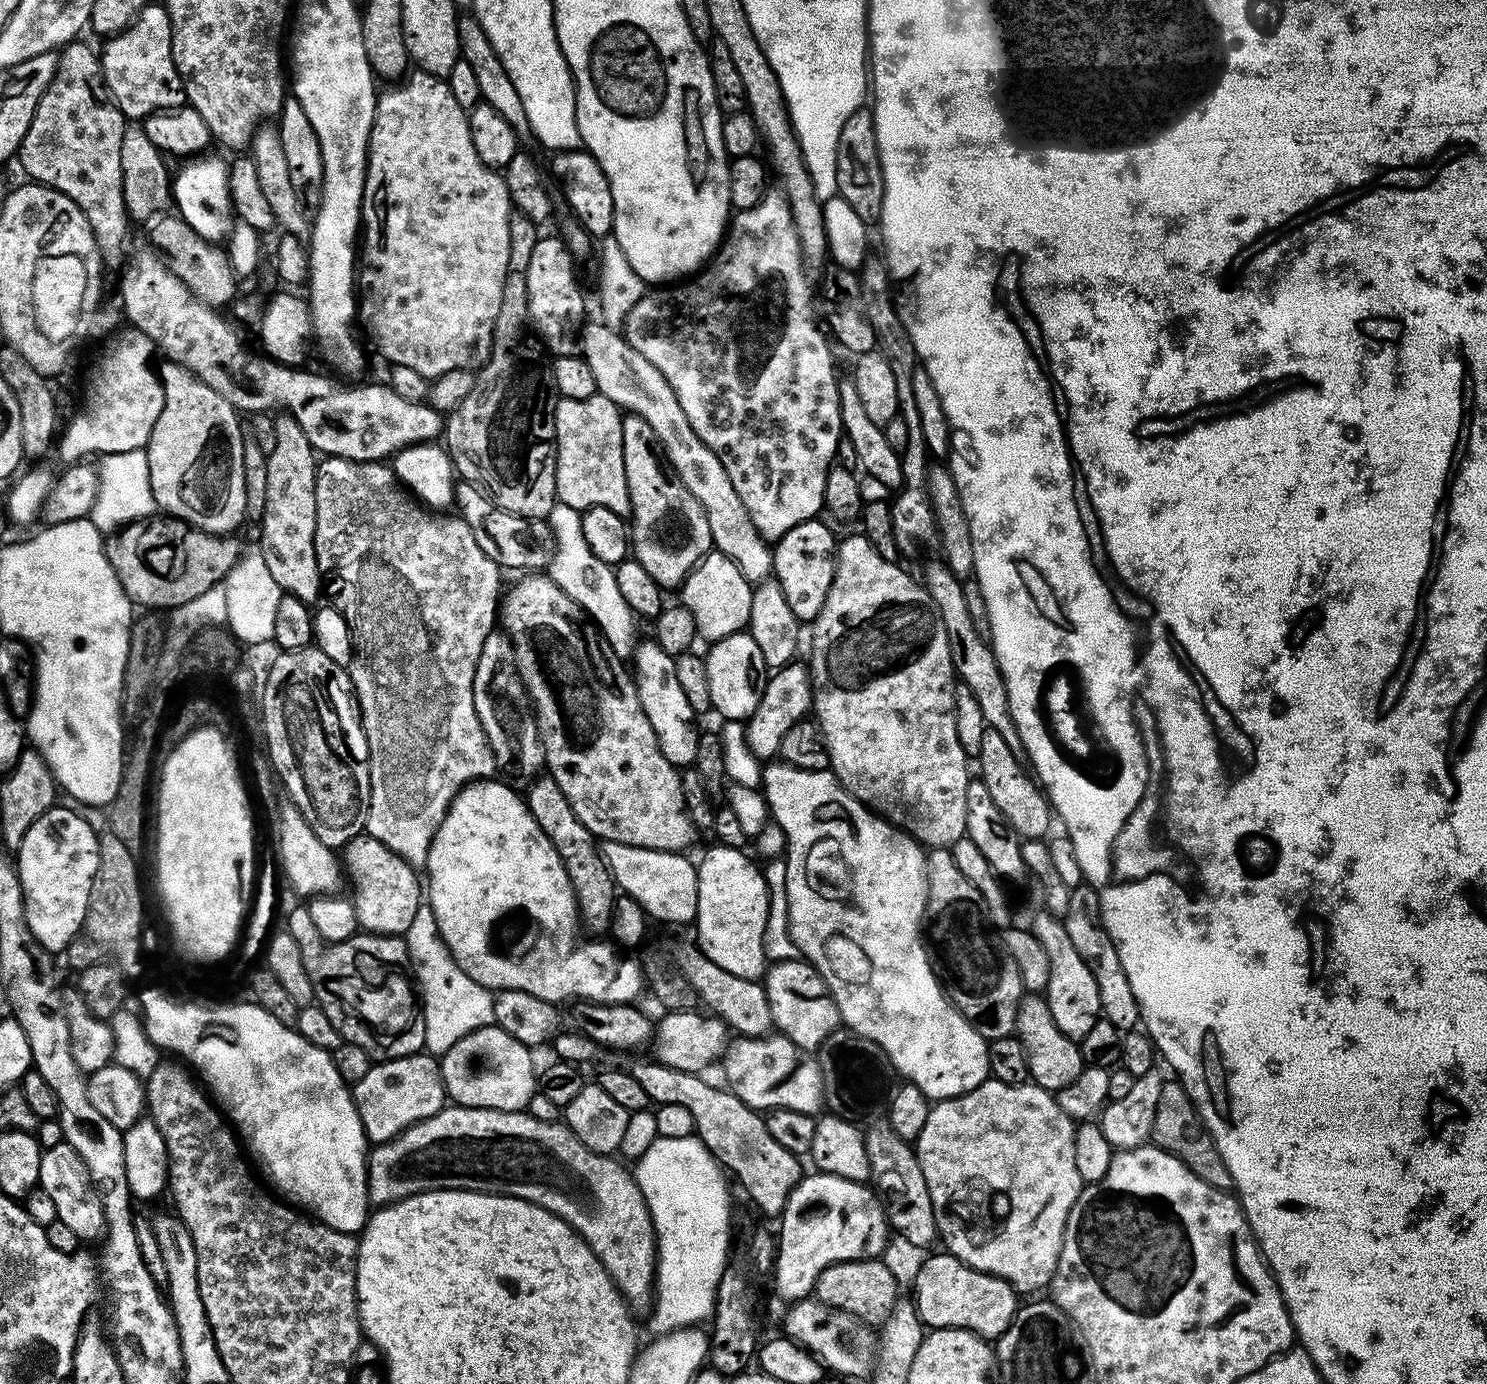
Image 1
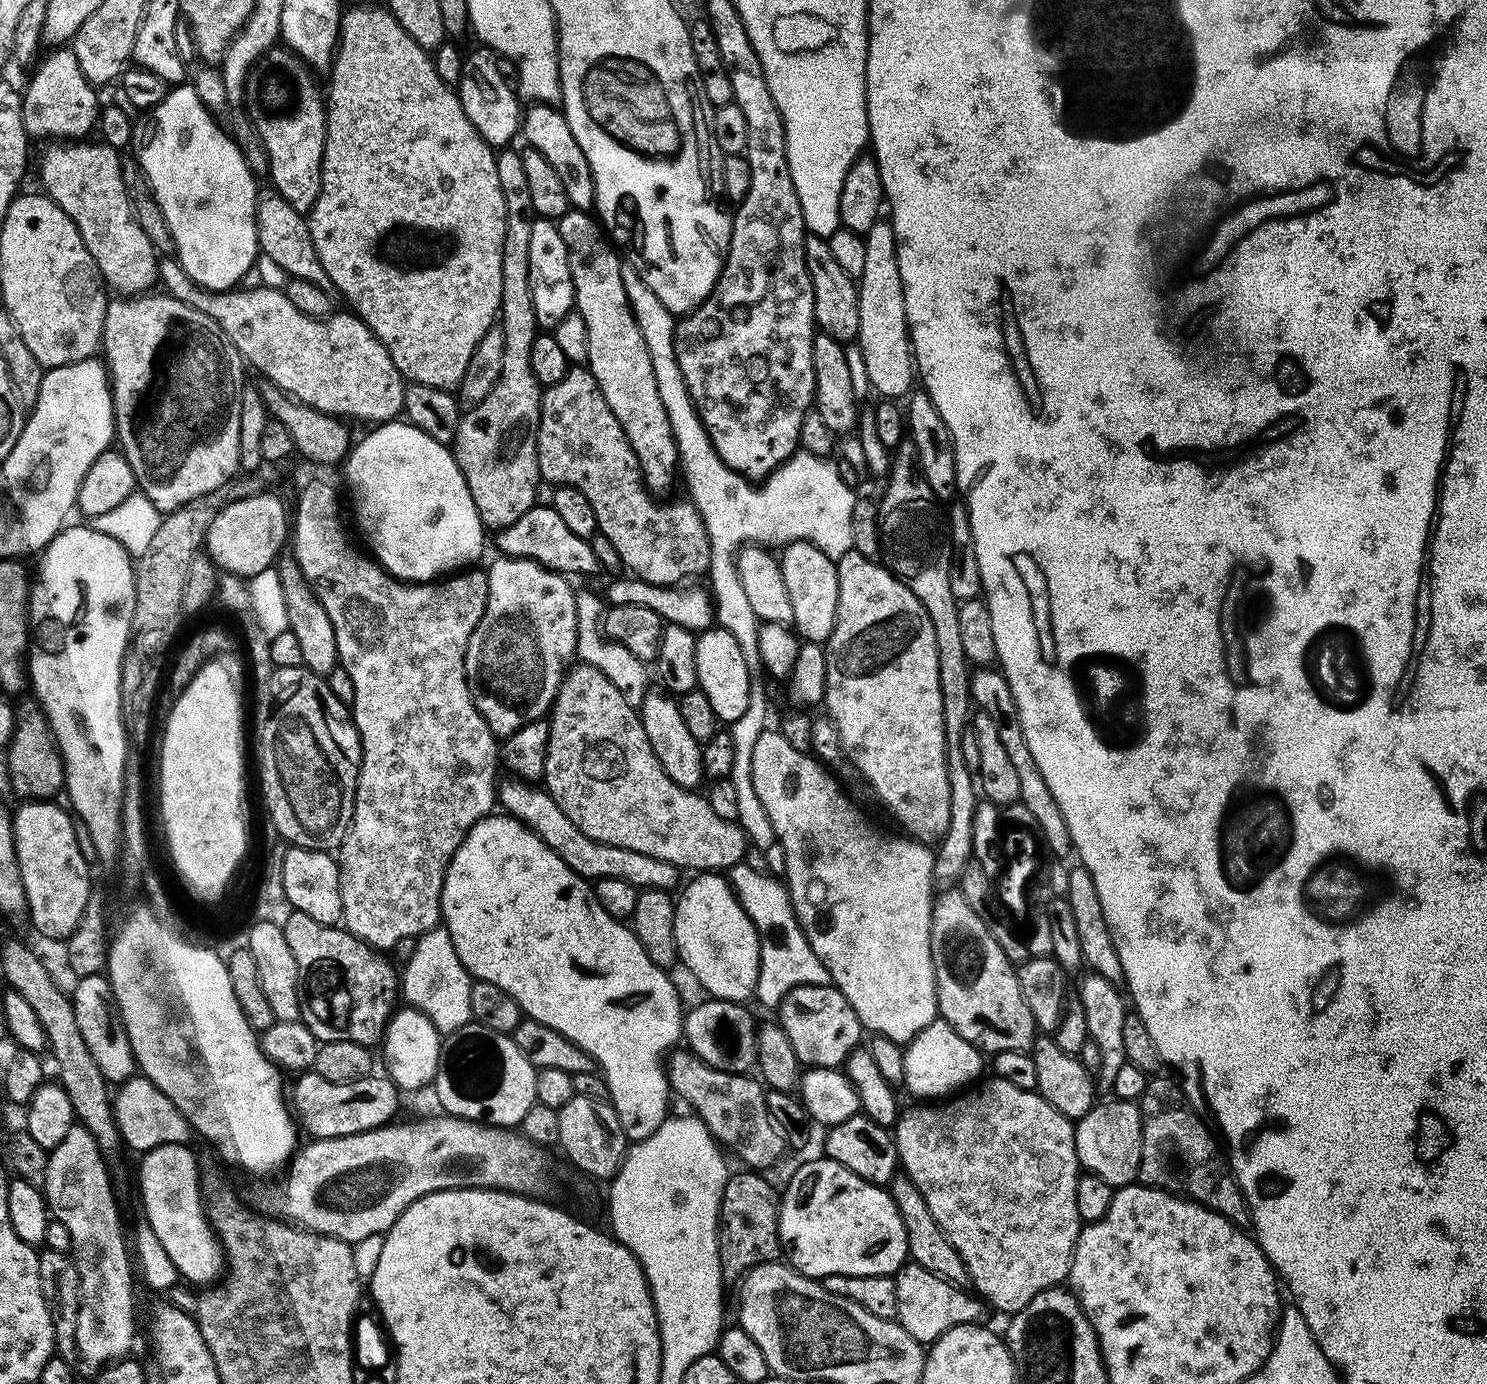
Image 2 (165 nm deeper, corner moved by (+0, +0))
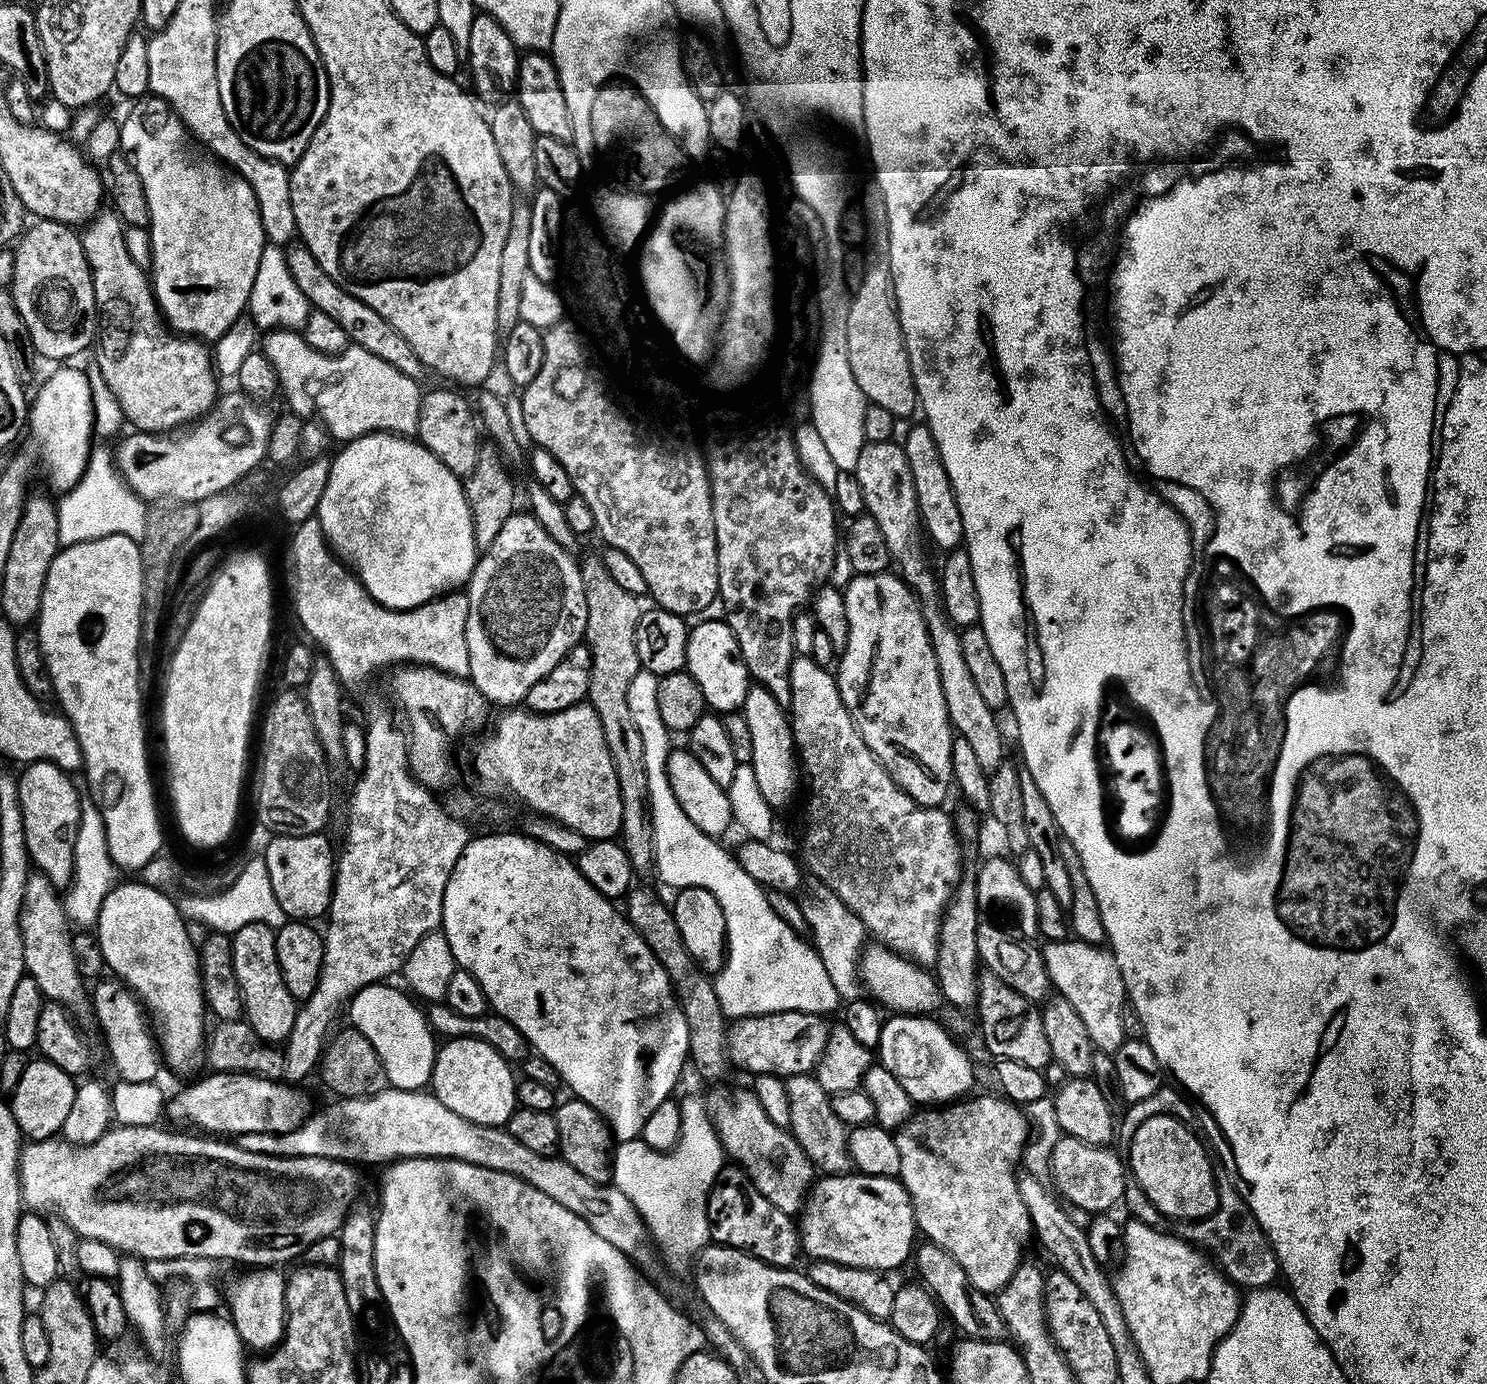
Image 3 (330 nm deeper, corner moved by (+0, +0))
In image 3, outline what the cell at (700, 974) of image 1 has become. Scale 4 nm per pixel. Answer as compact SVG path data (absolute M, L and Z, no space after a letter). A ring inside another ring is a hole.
M815 1075L789 1076L784 1080L787 1097L790 1098L790 1122L792 1137L806 1150L813 1165L824 1174L844 1174L853 1167L854 1161L848 1142L849 1125L838 1118L832 1109L832 1096L818 1082Z

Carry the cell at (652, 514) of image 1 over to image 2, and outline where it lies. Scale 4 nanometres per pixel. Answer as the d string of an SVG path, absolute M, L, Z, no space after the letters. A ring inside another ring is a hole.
M570 210L555 221L555 225L558 234L562 234L562 242L566 242L568 247L575 311L586 324L586 367L598 382L598 390L602 390L606 406L610 406L614 418L618 418L638 458L644 485L649 493L661 494L678 480L680 451L676 449L670 418L666 418L658 386L654 383L650 350L646 350L642 330L638 330L638 322L626 298L626 286L622 286L621 253L614 247L604 225L591 211Z

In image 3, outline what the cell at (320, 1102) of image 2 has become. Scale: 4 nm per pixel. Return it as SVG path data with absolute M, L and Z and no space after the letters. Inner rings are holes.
M212 1072L201 1080L185 1086L181 1092L171 1093L166 1104L166 1116L172 1120L189 1120L197 1124L197 1129L208 1134L222 1134L218 1132L229 1132L229 1137L235 1138L250 1132L288 1132L294 1131L310 1115L308 1108L308 1096L303 1092L303 1087L293 1086L288 1082L281 1082L276 1078L266 1076L252 1076L248 1072Z

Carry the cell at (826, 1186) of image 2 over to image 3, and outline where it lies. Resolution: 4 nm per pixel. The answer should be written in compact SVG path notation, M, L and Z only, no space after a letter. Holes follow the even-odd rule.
M821 1175L813 1183L809 1202L805 1203L802 1209L798 1231L803 1251L809 1252L813 1261L828 1260L831 1263L844 1264L846 1267L866 1268L883 1274L891 1273L891 1268L898 1267L907 1256L909 1259L918 1240L912 1200L908 1197L904 1185L894 1176Z

